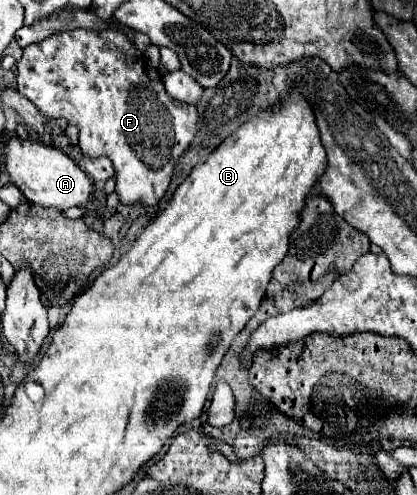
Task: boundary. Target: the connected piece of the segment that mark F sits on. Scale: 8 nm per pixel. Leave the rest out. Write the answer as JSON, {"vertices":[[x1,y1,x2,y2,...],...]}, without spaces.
{"vertices":[[108,23,108,29,76,29,52,35,40,43,28,45,18,63,18,93,36,105,44,117,62,117,78,127,80,149,86,157,106,155,116,167,116,193,120,203,158,205,168,189,172,167,196,135,198,111,194,105,172,99,160,79,150,79,142,51,120,29]]}

